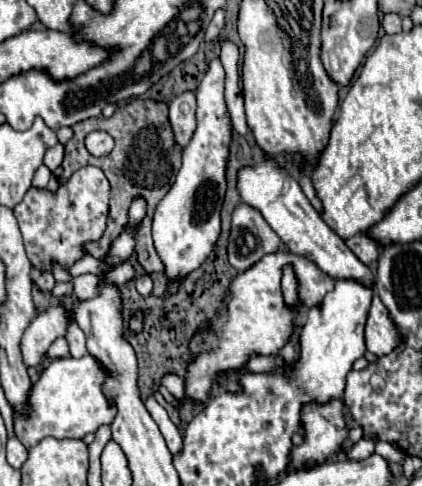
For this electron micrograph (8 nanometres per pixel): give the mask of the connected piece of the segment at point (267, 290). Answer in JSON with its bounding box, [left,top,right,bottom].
[187,252,333,402]

